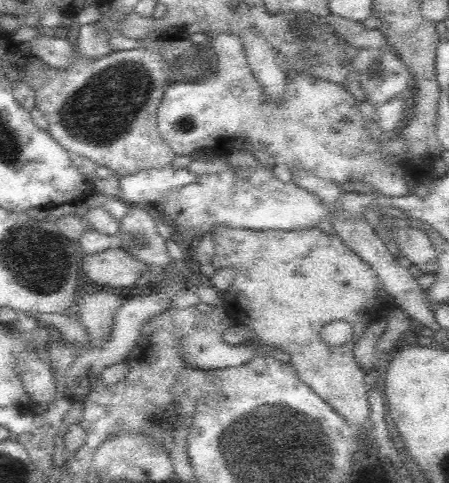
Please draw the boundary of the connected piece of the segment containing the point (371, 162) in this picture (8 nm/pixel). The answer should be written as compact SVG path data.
M110 2L110 8L108 8L108 12L104 12L104 16L96 22L96 28L98 30L102 30L102 32L106 32L106 36L108 36L108 42L110 42L110 48L114 50L114 52L126 52L126 50L132 50L132 48L150 48L150 50L156 50L156 52L162 52L162 56L166 58L166 62L170 64L170 86L168 86L168 90L166 90L166 94L164 94L164 98L162 98L162 104L158 106L158 132L160 132L160 138L170 146L170 150L176 154L176 156L190 156L192 152L198 152L198 150L202 150L202 148L210 148L210 150L214 150L218 156L222 156L222 154L230 154L230 152L234 152L234 150L250 150L252 154L254 152L258 152L258 158L260 160L274 160L276 164L272 164L272 166L278 166L278 164L286 164L288 168L290 168L290 172L292 172L292 168L306 168L306 170L310 170L310 172L314 172L314 174L318 174L320 178L324 178L324 180L332 180L332 182L340 182L340 184L344 184L344 182L368 182L372 188L374 188L374 192L376 194L384 194L384 196L390 196L390 198L404 198L404 196L410 196L410 188L412 188L412 182L406 178L406 174L404 174L404 166L396 166L394 162L390 162L390 160L386 160L386 158L382 158L382 154L380 154L380 150L378 150L378 146L376 146L376 140L374 138L370 138L370 134L364 130L364 118L362 118L362 114L360 114L360 110L358 110L358 104L360 102L356 102L356 98L342 86L342 84L334 84L334 82L328 82L328 80L318 80L318 78L314 78L314 76L290 76L288 80L286 80L286 92L284 92L284 102L282 104L274 104L264 92L262 92L262 86L260 86L260 82L256 80L256 76L252 74L252 70L250 70L250 64L248 64L248 58L246 58L246 54L244 54L244 42L242 42L242 36L240 34L228 34L228 32L222 32L222 34L216 34L216 36L212 36L212 44L196 44L196 42L192 42L190 40L190 36L184 36L182 40L162 40L162 42L156 42L156 44L148 44L148 42L142 42L142 40L134 40L134 38L128 38L128 36L124 36L124 34L120 34L120 30L118 30L118 18L122 16L122 14L126 14L126 12L122 12L114 2Z

